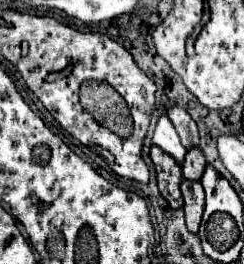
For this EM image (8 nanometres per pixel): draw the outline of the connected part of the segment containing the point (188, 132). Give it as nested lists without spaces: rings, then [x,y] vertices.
[[[174,106],[174,108],[168,110],[168,118],[170,118],[170,122],[174,124],[174,128],[176,128],[176,132],[178,132],[184,148],[186,148],[186,150],[196,148],[198,142],[200,142],[200,138],[198,138],[196,122],[190,118],[190,114],[188,114],[186,110]]]

